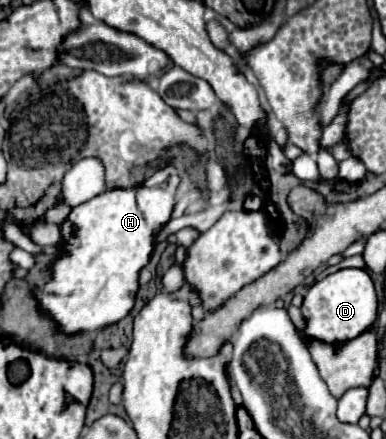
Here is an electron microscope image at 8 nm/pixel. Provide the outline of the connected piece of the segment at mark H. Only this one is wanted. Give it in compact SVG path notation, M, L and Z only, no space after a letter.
M165 166L133 190L107 190L71 210L61 226L67 254L53 264L53 278L35 290L39 308L49 312L65 334L93 332L129 314L139 288L139 270L153 252L153 234L173 212L177 186L175 168Z

